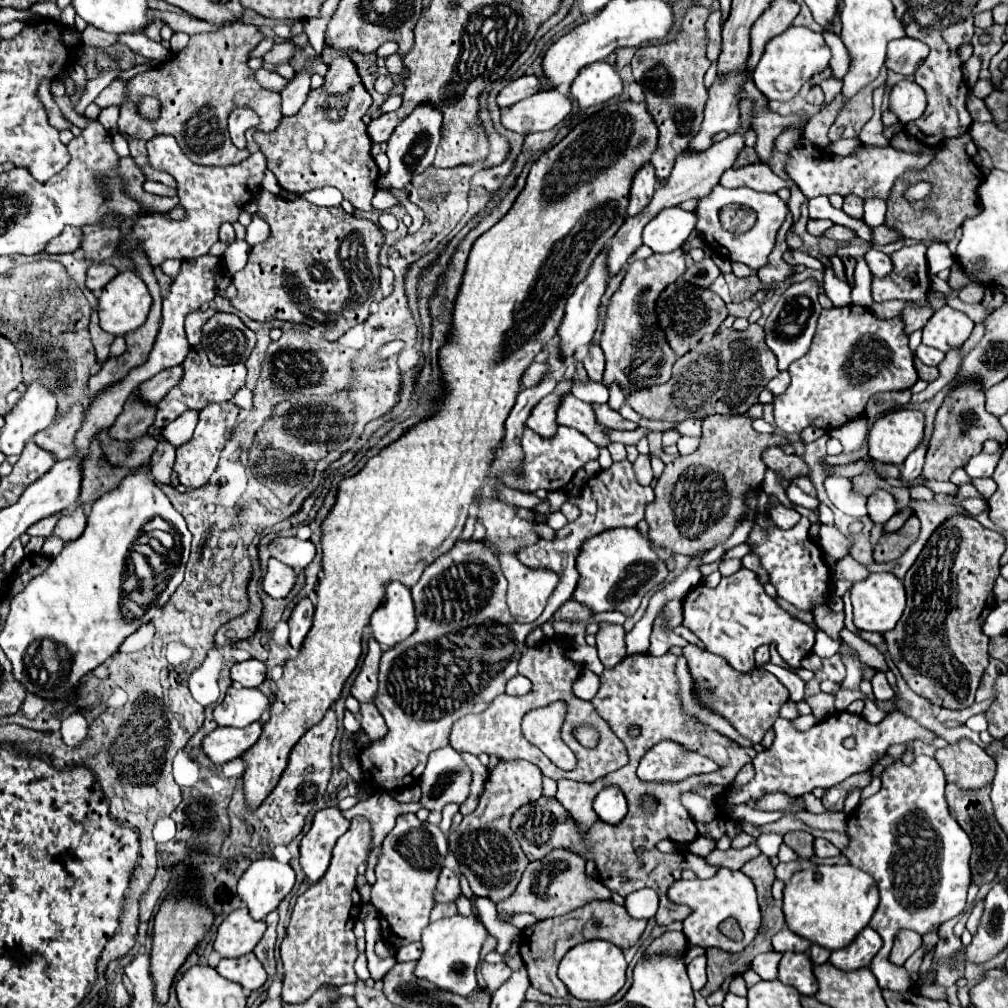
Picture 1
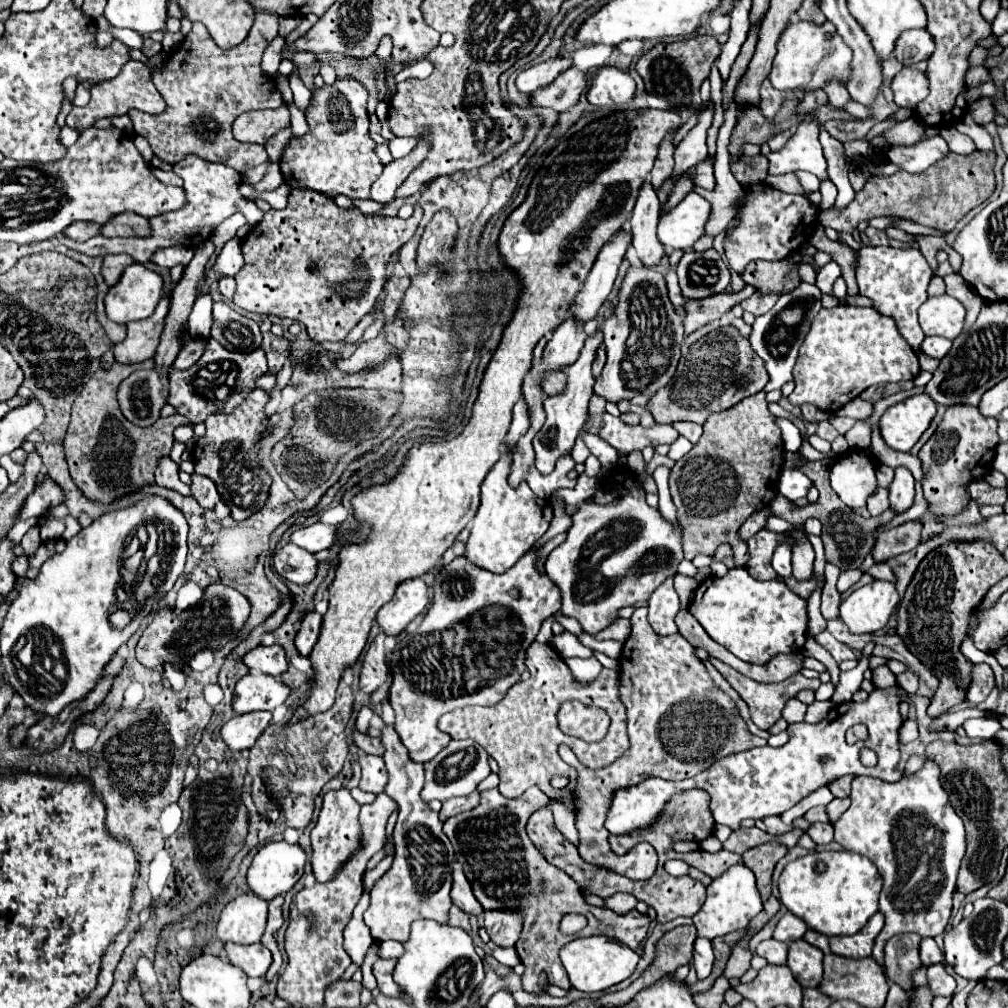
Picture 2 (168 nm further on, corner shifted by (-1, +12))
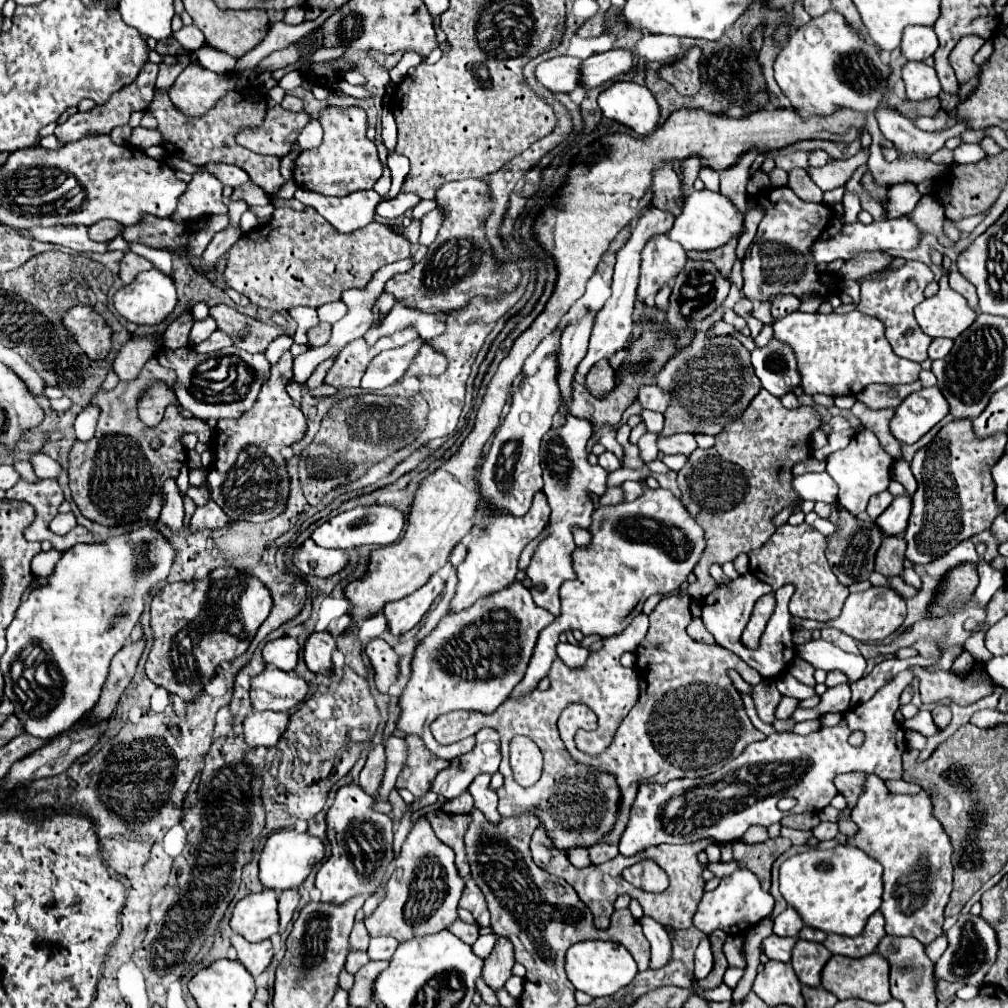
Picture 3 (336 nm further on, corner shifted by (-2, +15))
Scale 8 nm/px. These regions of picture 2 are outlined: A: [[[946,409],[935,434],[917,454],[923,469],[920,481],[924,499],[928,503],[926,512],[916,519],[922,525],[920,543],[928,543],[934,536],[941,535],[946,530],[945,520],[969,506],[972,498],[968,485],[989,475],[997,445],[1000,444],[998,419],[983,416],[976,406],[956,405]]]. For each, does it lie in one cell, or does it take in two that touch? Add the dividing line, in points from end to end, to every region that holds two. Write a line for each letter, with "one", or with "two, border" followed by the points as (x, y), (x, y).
A: one

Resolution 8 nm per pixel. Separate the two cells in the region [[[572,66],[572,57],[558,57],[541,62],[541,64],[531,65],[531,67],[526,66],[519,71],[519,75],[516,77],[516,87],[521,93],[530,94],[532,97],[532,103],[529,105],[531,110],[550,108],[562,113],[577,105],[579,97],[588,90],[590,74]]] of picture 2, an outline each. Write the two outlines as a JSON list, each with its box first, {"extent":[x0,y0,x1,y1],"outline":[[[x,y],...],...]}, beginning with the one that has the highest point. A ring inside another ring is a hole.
[{"extent":[516,57,572,94],"outline":[[[558,57],[549,59],[541,64],[526,66],[516,77],[516,87],[521,93],[532,94],[543,87],[549,87],[553,81],[566,72],[569,68],[572,68],[572,57]]]},{"extent":[529,68,590,112],"outline":[[[569,68],[562,72],[549,87],[543,87],[530,95],[531,105],[529,108],[550,108],[557,112],[565,112],[571,107],[576,106],[579,97],[588,90],[590,74]]]}]

